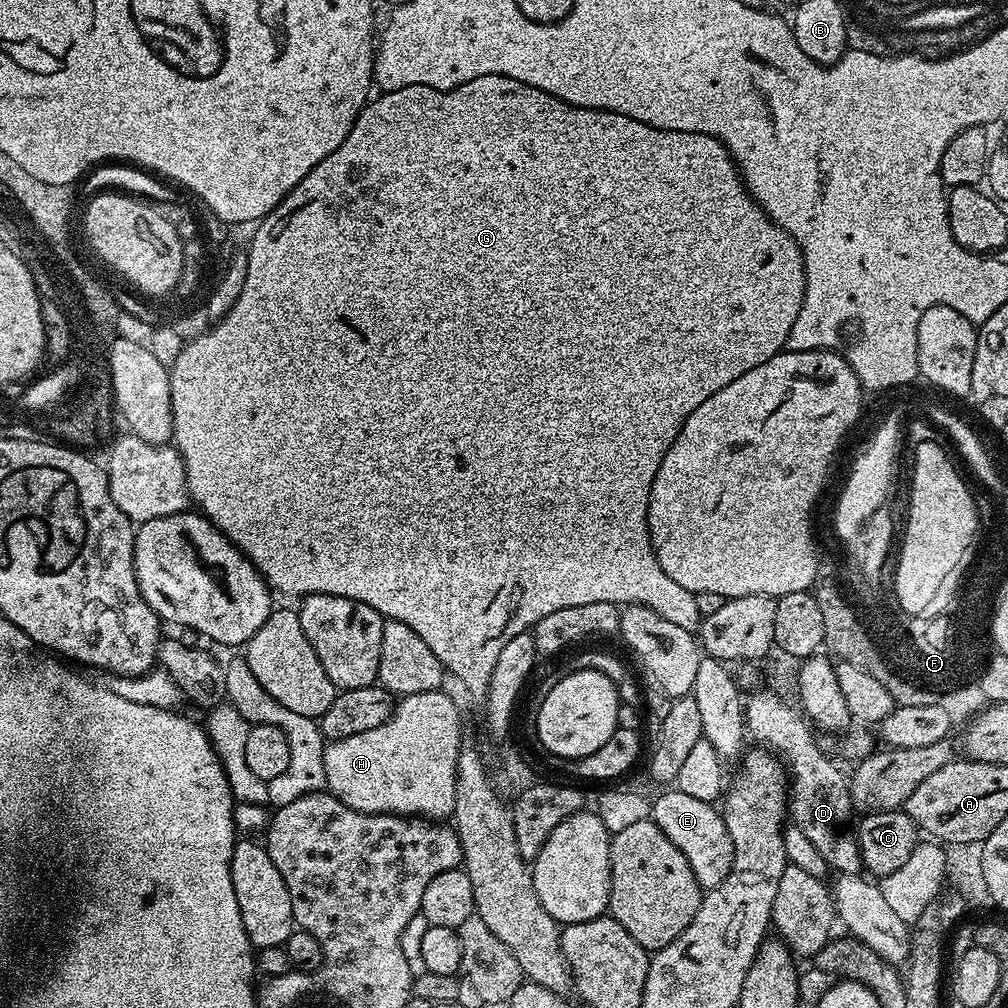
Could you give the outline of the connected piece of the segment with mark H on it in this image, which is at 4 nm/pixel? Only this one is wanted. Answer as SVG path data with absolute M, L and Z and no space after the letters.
M444 690L410 694L403 697L392 717L382 726L353 737L342 737L324 745L327 791L340 799L350 810L366 814L390 814L444 822L456 806L456 771L460 741L460 708Z

